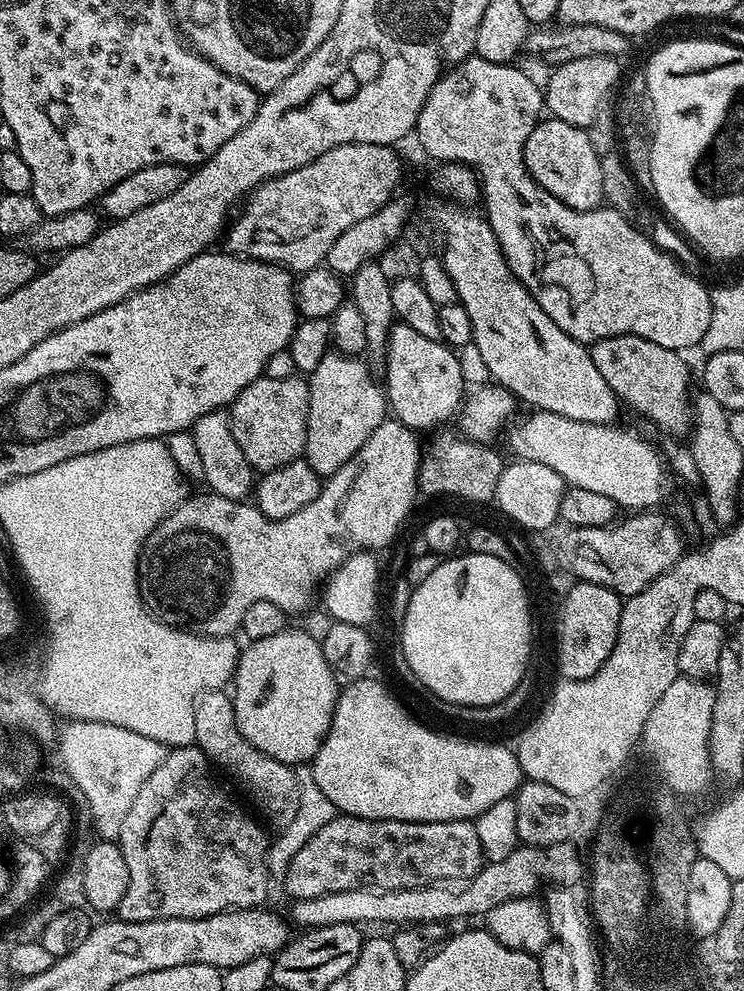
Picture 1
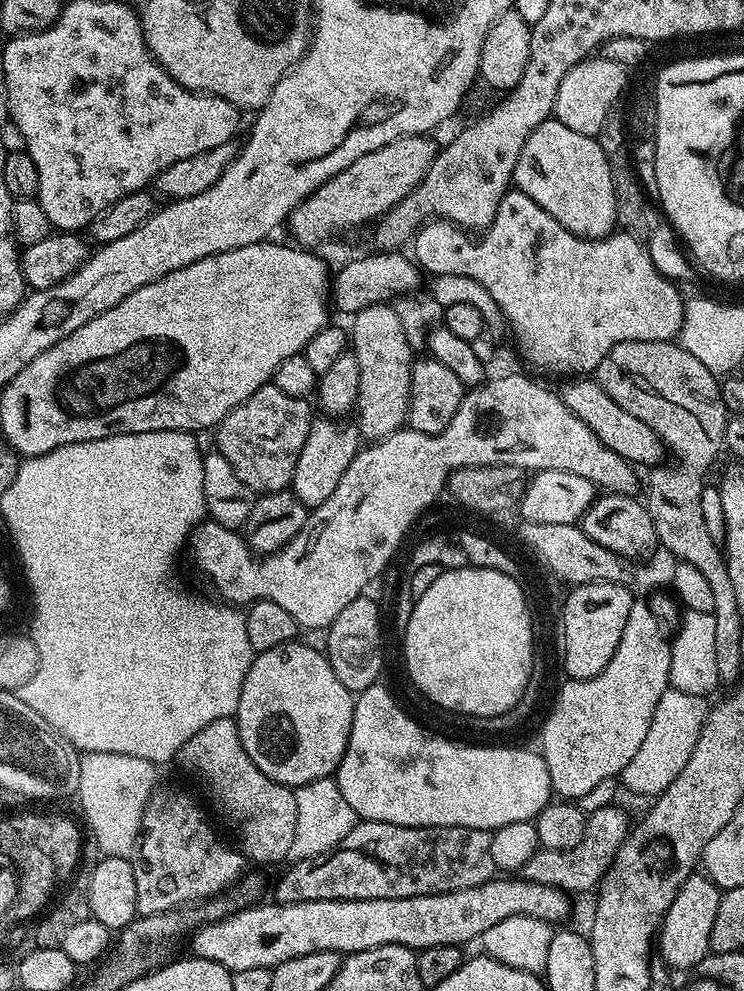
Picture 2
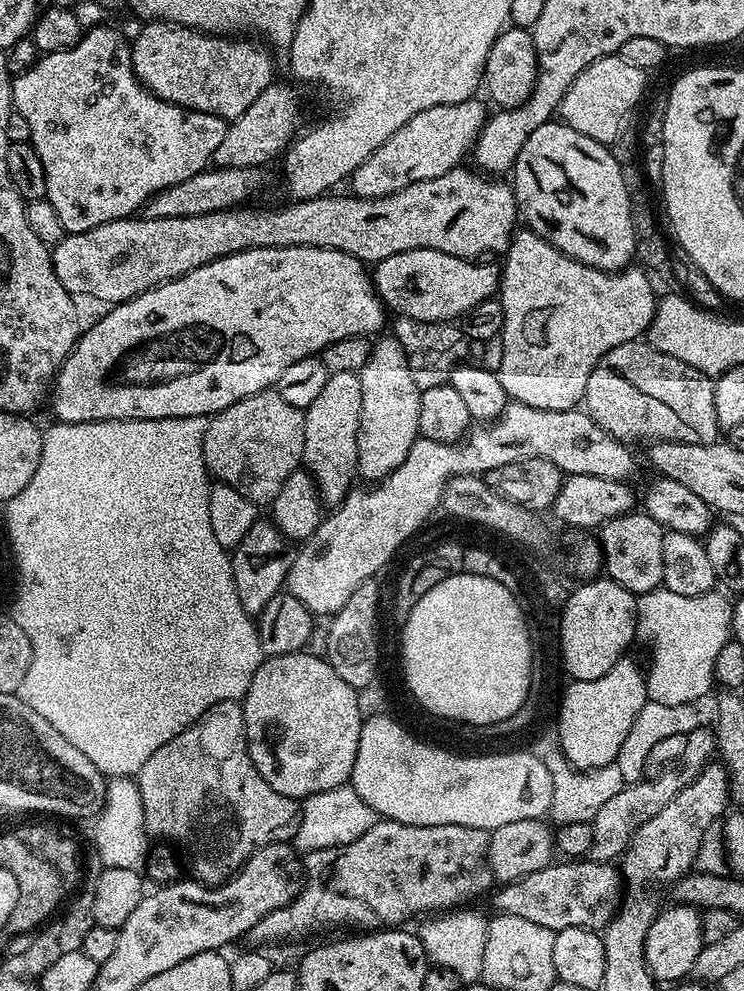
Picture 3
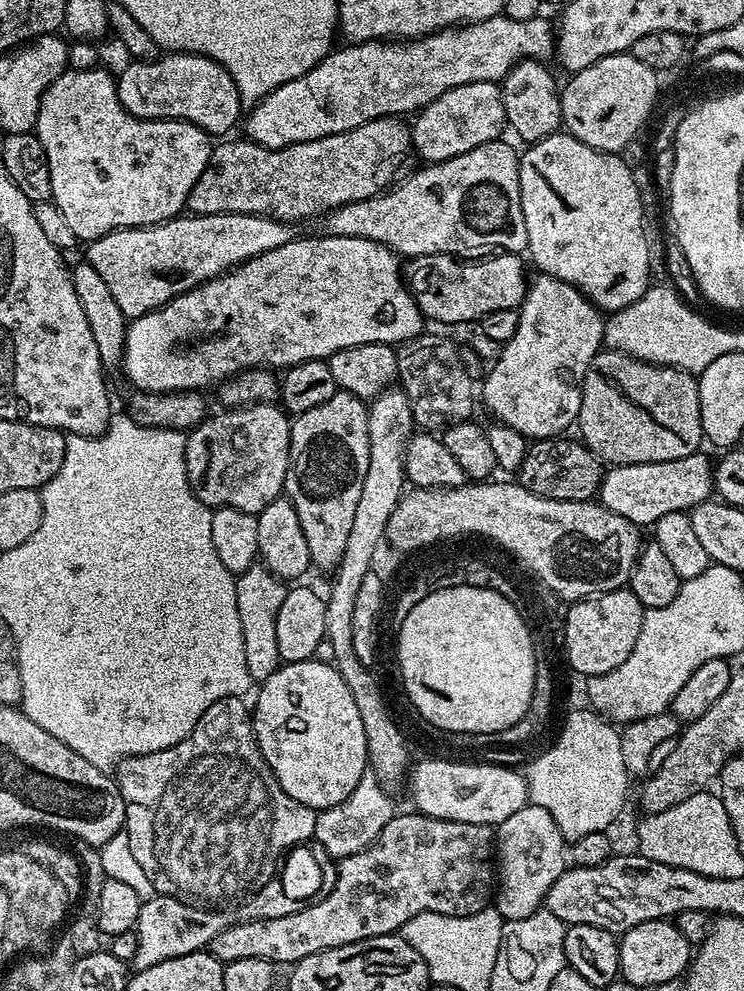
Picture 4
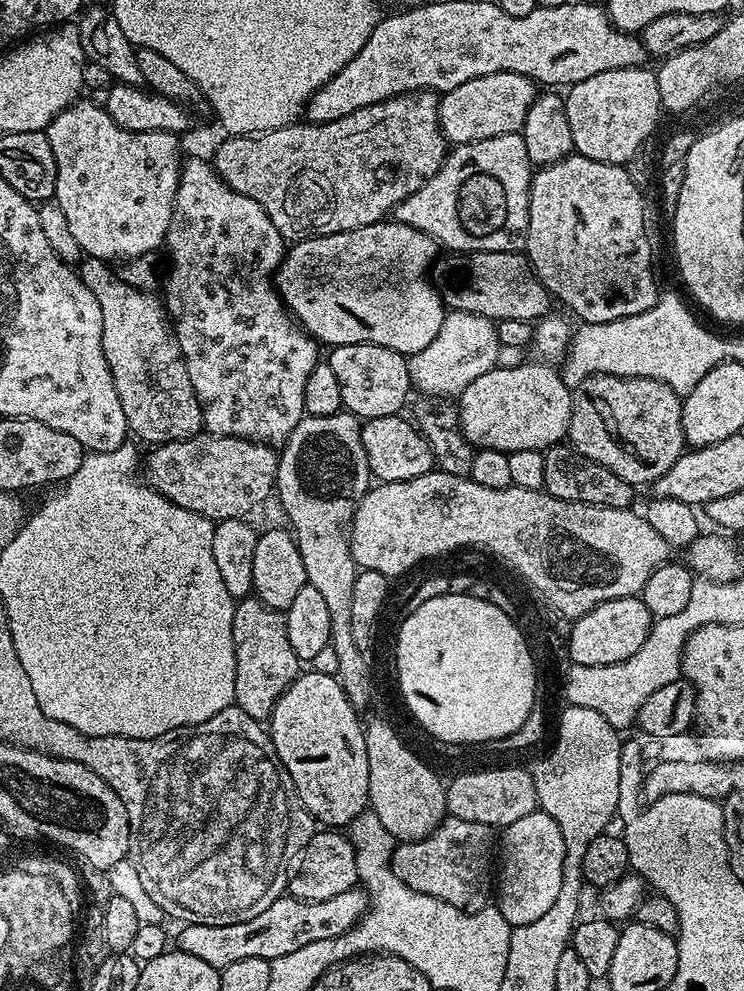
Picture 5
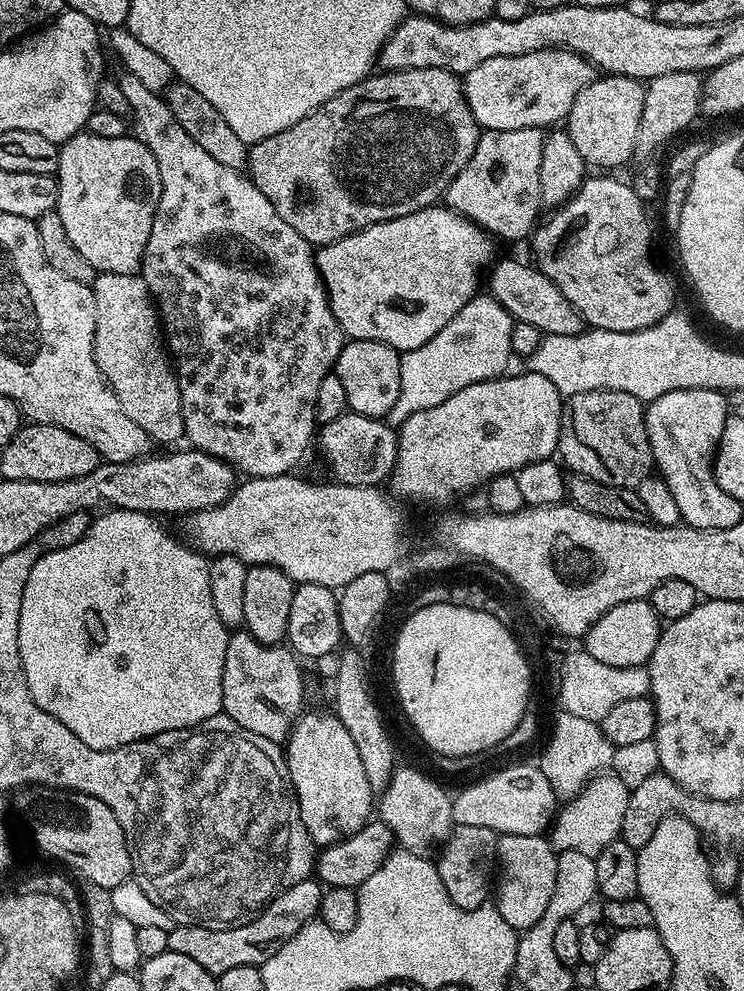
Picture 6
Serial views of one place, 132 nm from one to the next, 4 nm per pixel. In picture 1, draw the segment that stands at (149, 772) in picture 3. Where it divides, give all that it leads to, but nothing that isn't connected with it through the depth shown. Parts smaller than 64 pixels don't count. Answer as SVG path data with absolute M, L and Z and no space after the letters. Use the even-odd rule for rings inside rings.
M224 688L202 690L202 694L194 698L194 734L195 747L202 749L219 771L221 768L222 771L229 772L248 791L249 798L256 803L255 811L265 821L268 819L273 824L273 829L290 826L294 814L298 814L301 782L297 769L262 754L262 750L246 742L238 730L232 697Z

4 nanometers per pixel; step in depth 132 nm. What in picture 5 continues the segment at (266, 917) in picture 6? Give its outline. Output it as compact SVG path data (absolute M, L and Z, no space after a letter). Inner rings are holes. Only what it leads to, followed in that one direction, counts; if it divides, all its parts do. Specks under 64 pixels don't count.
M359 887L346 890L346 894L326 898L326 902L299 900L285 894L266 910L262 910L258 918L250 918L250 922L234 922L234 926L185 924L177 936L175 933L174 944L179 951L194 954L194 958L202 958L202 962L210 962L210 966L218 969L230 966L230 962L238 962L241 958L266 958L274 961L282 958L282 954L310 946L310 942L344 936L359 923L368 909L369 897Z

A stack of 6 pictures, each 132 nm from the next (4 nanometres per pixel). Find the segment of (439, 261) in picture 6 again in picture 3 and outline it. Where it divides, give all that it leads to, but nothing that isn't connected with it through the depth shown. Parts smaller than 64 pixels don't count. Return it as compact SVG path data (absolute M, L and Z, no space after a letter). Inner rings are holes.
M251 248L245 252L238 254L230 254L226 258L218 258L209 264L198 266L194 270L190 270L186 275L179 276L176 280L167 280L165 284L158 285L157 288L146 290L142 294L138 294L134 298L130 298L126 302L117 304L107 309L108 313L101 318L97 324L92 324L83 329L80 333L80 340L74 346L74 350L64 360L64 365L61 366L59 372L56 373L56 379L50 388L50 404L52 400L52 412L57 421L61 424L77 424L78 422L94 422L95 420L151 420L153 422L170 422L174 418L182 418L186 421L191 421L192 416L204 416L203 418L211 418L217 412L226 410L226 406L234 406L234 402L238 402L242 398L246 398L250 394L258 394L259 392L269 391L275 385L278 378L282 378L283 372L286 371L286 366L291 366L293 362L298 362L298 358L306 358L307 356L314 356L324 351L326 346L330 346L330 342L342 342L342 338L354 338L355 336L371 337L372 332L379 333L380 327L384 324L384 315L386 309L380 296L376 292L376 287L372 284L372 277L369 269L366 267L364 261L358 259L356 256L351 256L345 252L338 250L330 250L329 248Z

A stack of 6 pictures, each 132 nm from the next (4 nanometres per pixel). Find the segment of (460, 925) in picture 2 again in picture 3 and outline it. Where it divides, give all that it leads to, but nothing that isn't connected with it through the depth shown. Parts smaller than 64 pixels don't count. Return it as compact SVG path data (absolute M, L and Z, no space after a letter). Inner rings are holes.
M591 858L553 862L526 878L495 889L492 904L497 913L533 928L561 932L567 928L603 930L612 920L622 899L622 876L611 863ZM621 890L621 892L620 892ZM516 919L516 920L515 920Z

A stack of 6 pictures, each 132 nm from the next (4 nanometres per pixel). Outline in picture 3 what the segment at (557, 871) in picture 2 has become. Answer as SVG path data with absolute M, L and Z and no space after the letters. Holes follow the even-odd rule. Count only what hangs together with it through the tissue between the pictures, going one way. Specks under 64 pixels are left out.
M696 727L686 736L683 743L685 744L680 752L680 760L666 765L653 780L643 778L636 784L625 784L618 790L618 794L603 803L602 808L591 821L594 830L591 859L601 862L619 861L637 830L646 826L646 822L650 822L654 814L660 813L677 794L682 794L682 790L686 790L686 786L690 786L690 782L694 782L694 778L702 774L706 765L713 763L717 751L716 733L711 727Z

